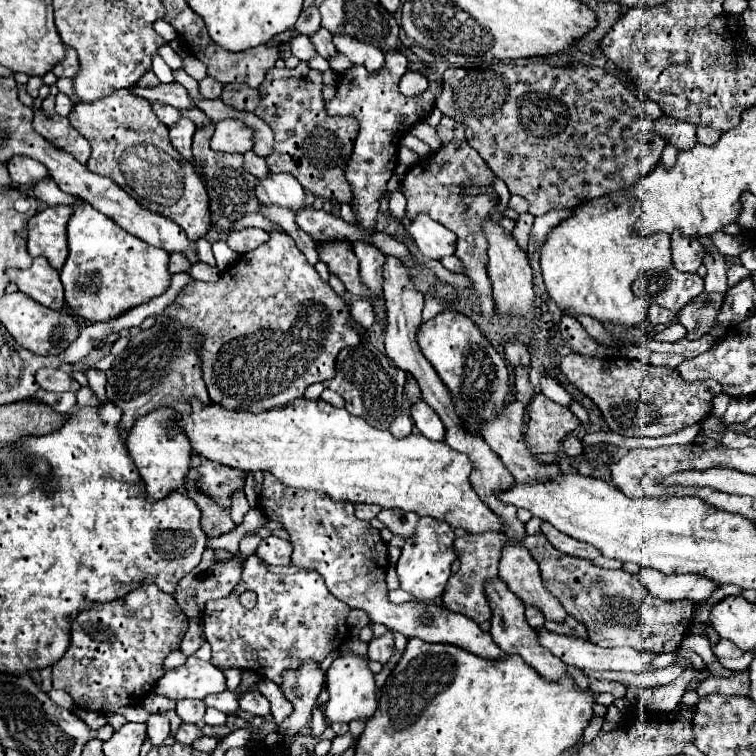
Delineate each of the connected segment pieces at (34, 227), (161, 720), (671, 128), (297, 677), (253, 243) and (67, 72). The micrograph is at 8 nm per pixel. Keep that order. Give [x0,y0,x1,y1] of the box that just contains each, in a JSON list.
[[27,206,73,270],[147,714,169,746],[655,114,697,150],[279,662,325,736],[227,228,269,254],[53,46,79,78]]

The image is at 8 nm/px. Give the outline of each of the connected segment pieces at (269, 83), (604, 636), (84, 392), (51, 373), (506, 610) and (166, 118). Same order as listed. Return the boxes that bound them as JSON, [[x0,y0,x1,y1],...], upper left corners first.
[[221,78,359,204],[519,532,693,654],[77,388,99,406],[37,368,71,392],[487,580,567,680],[151,102,181,126]]

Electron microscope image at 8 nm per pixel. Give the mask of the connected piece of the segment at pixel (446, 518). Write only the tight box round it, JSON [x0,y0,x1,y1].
[177,398,505,534]

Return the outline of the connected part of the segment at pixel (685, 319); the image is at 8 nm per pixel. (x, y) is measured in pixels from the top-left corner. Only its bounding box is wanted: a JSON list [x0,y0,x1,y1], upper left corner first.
[677,294,723,340]

